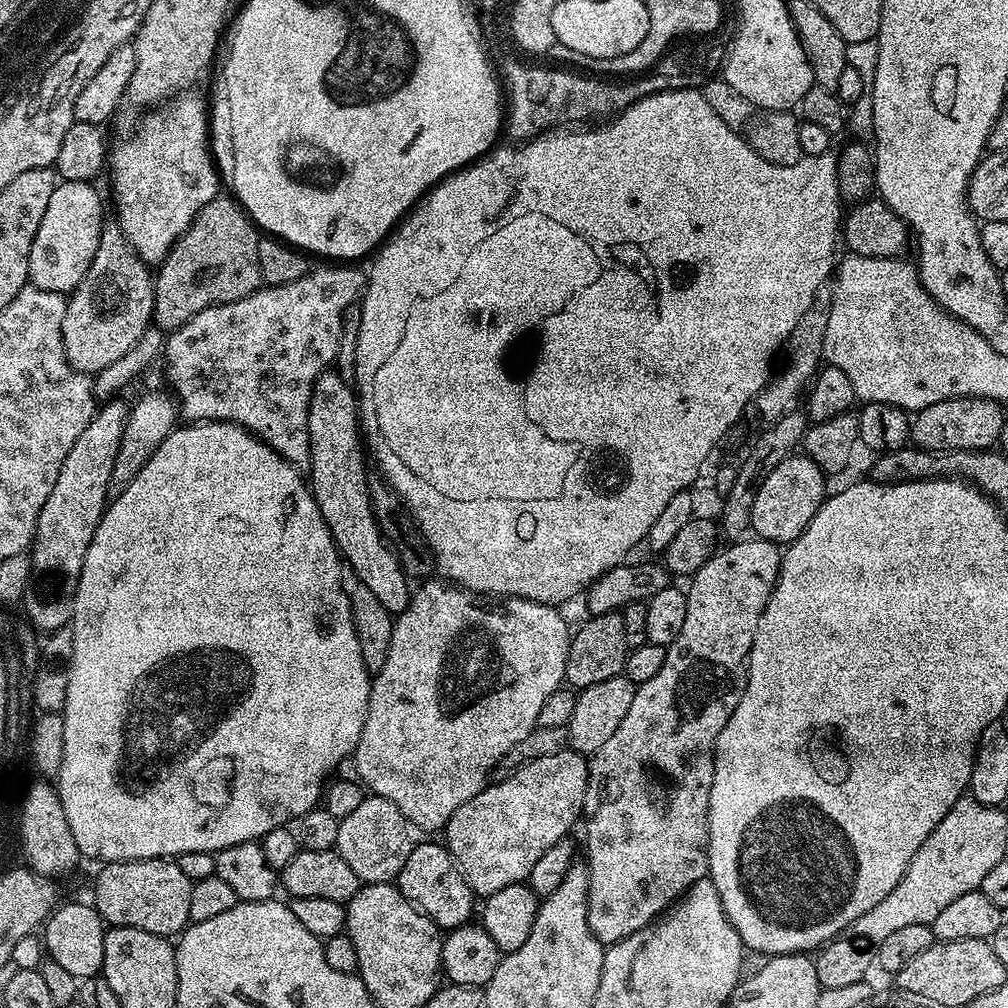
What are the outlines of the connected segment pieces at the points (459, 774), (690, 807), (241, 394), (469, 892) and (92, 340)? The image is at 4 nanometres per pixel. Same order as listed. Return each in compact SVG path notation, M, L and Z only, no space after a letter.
M428 578L421 584L424 585L417 592L415 589L411 593L406 610L395 617L386 662L382 662L382 670L378 670L371 677L372 689L368 695L366 722L362 726L362 734L358 738L354 753L357 772L355 775L371 795L394 802L394 806L402 810L413 829L421 828L424 832L439 833L448 827L450 818L459 808L466 806L470 798L488 787L497 762L538 726L538 713L542 711L546 698L550 698L550 694L554 694L554 690L558 690L565 683L570 627L568 628L567 622L556 613L559 611L550 604L530 602L517 596L493 598L482 592L472 592L443 578Z
M745 538L724 547L728 548L721 547L691 575L692 585L687 585L686 588L686 623L683 624L678 638L674 638L674 642L668 645L662 670L658 670L658 674L654 674L650 682L639 684L634 694L634 702L630 702L630 710L626 718L622 718L618 730L614 730L613 736L598 751L593 752L588 760L588 781L582 813L582 828L584 824L584 836L588 839L588 921L594 938L598 938L605 946L617 944L619 940L624 940L630 934L651 924L669 905L679 900L688 889L693 888L708 875L708 802L714 778L712 758L716 750L716 739L718 734L722 734L722 726L726 726L730 714L734 714L734 706L738 706L744 693L748 681L748 655L754 642L754 630L758 630L758 618L762 618L762 610L766 610L766 602L770 602L770 594L776 585L782 559L781 549L777 545L759 538Z
M356 266L332 267L336 268L313 267L307 276L294 282L261 286L246 298L210 306L194 314L181 328L167 333L162 349L164 372L172 383L175 399L182 402L185 421L237 424L270 445L286 462L301 470L309 467L308 407L312 387L339 354L344 315L352 303L361 299L366 287L365 273Z
M417 843L412 849L410 858L406 858L406 866L402 866L402 870L396 875L394 883L401 894L415 908L419 908L424 915L429 916L441 930L460 928L473 919L473 890L466 882L466 878L462 878L454 858L443 843Z
M105 223L98 238L98 250L94 250L94 262L86 270L86 278L77 286L76 291L67 297L66 318L62 318L62 342L66 350L68 365L79 372L95 374L106 370L110 362L118 362L142 338L142 334L153 323L156 306L154 276L149 265L128 245L119 224Z

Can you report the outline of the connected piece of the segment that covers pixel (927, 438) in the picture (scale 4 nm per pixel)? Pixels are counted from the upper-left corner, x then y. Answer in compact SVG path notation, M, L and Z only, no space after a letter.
M963 396L950 398L946 402L934 402L934 406L926 406L915 413L910 424L910 440L917 448L929 452L982 452L991 449L1002 434L1002 426L1006 422L1005 409L995 400Z

